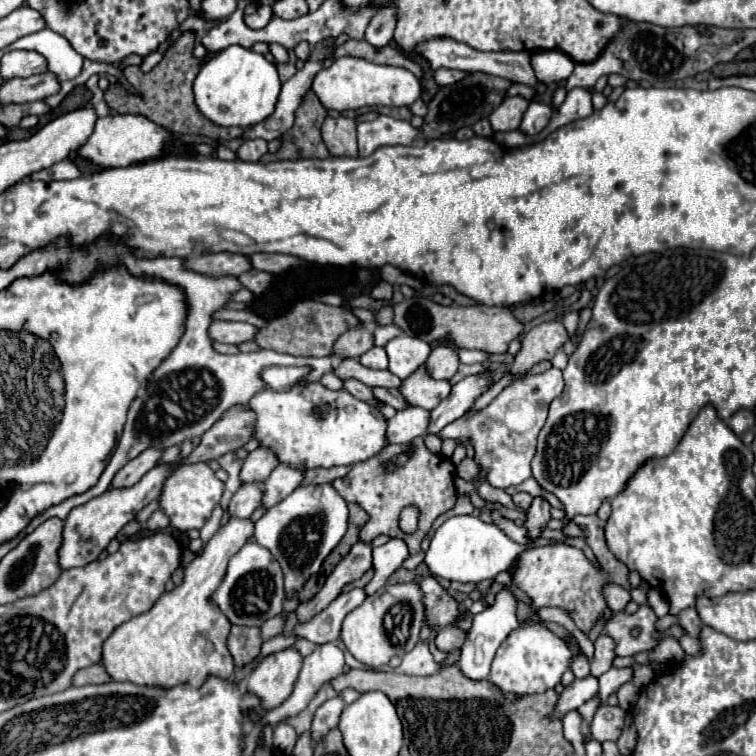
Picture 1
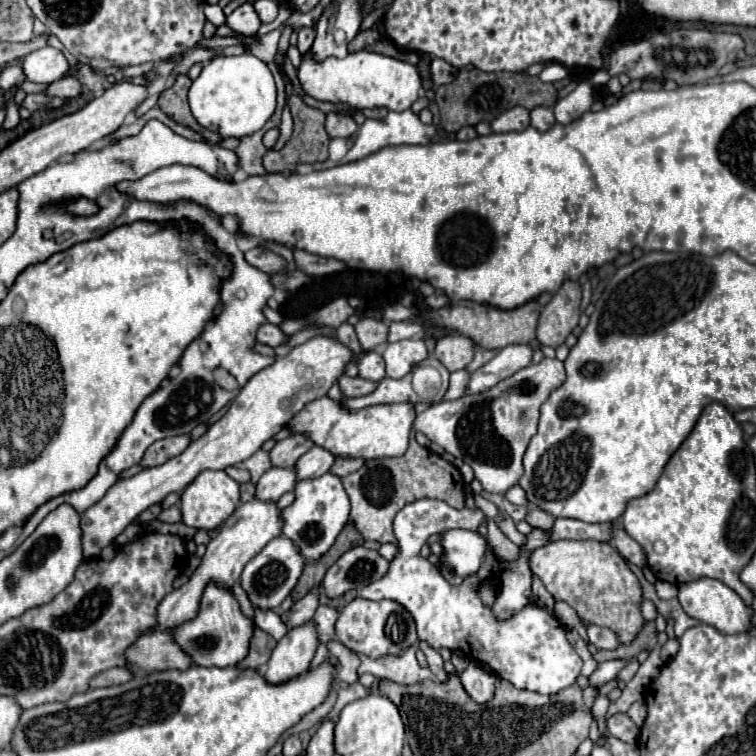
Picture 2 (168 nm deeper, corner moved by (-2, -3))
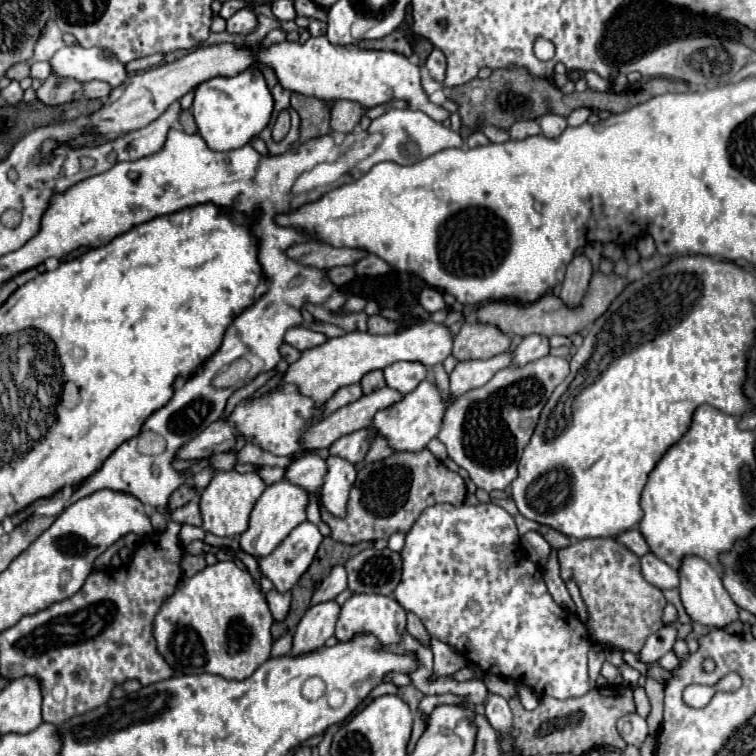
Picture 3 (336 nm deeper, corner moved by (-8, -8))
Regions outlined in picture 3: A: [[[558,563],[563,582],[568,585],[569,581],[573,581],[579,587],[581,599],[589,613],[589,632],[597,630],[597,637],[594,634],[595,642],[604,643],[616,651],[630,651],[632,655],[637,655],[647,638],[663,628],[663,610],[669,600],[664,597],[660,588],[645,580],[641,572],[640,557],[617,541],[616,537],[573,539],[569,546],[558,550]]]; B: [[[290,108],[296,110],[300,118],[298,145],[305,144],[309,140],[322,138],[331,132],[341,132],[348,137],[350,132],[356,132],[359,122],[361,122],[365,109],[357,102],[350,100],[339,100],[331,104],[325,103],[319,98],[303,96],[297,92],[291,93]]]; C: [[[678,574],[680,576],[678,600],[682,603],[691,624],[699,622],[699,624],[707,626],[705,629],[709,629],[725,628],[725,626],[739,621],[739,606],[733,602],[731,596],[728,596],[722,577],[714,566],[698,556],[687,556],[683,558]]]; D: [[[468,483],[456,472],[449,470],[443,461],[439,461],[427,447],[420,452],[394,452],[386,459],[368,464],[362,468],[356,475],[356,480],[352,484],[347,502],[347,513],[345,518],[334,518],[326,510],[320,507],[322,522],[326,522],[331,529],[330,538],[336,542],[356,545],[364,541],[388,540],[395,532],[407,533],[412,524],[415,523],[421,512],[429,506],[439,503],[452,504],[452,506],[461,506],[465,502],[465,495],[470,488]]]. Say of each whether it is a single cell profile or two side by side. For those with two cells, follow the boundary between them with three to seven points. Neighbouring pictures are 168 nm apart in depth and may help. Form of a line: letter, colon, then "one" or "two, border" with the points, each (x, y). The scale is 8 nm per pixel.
A: one
B: two, border (329, 104), (329, 126), (332, 131)
C: one
D: one

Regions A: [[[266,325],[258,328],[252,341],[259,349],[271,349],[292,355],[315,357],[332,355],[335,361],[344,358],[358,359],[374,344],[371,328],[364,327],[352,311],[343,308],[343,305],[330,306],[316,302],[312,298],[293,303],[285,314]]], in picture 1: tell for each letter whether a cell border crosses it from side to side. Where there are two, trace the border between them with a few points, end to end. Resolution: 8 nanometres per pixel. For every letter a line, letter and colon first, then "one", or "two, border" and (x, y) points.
A: two, border (362, 325), (348, 328), (332, 344), (332, 354)

